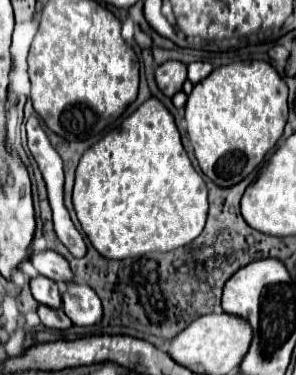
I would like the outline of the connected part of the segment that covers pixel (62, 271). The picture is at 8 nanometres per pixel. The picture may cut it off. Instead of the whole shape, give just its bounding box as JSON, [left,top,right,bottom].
[31,249,73,285]

